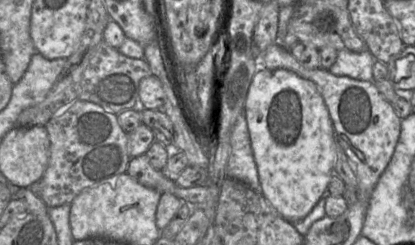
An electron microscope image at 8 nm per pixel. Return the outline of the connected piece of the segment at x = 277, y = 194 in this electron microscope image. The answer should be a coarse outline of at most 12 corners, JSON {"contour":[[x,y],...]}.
{"contour":[[259,64],[244,112],[264,198],[304,219],[335,173],[309,79]]}

